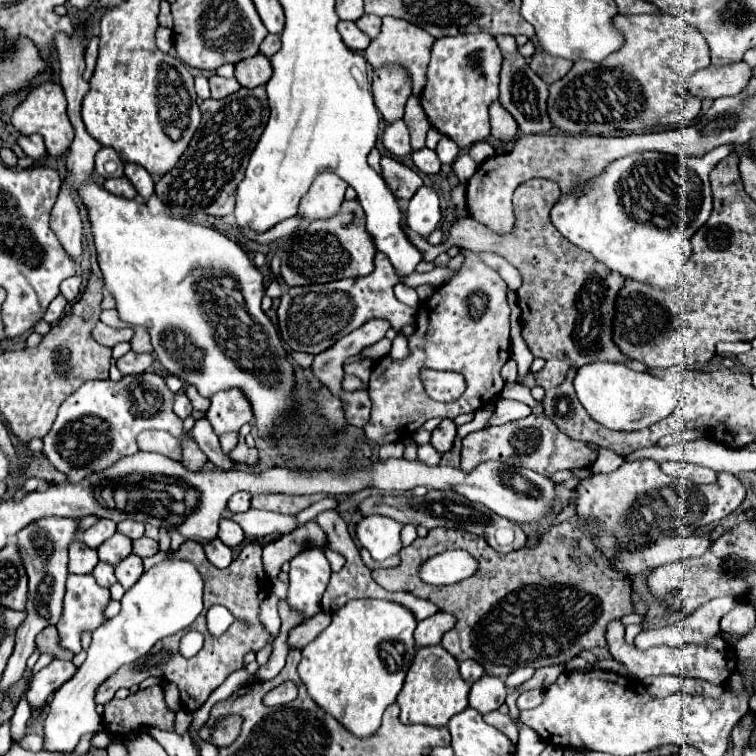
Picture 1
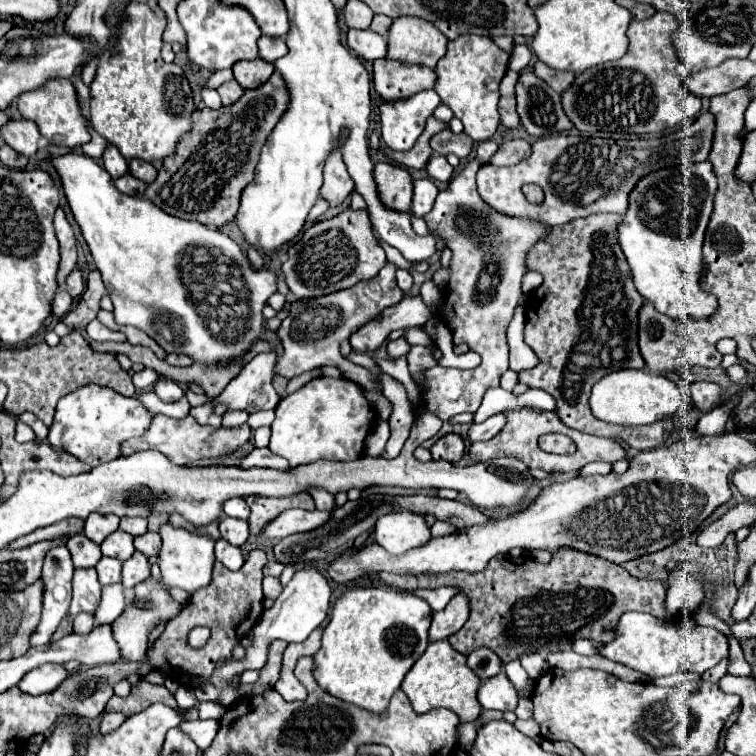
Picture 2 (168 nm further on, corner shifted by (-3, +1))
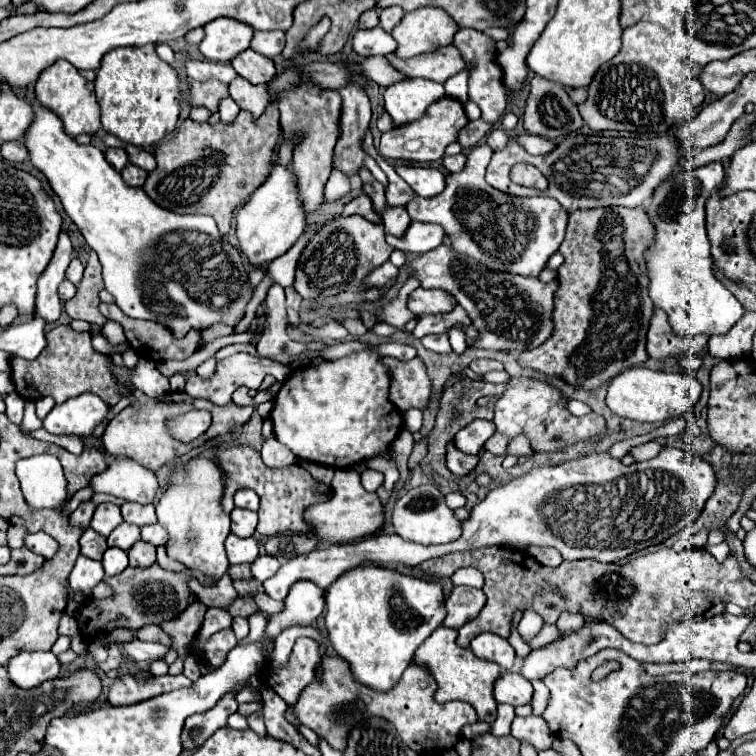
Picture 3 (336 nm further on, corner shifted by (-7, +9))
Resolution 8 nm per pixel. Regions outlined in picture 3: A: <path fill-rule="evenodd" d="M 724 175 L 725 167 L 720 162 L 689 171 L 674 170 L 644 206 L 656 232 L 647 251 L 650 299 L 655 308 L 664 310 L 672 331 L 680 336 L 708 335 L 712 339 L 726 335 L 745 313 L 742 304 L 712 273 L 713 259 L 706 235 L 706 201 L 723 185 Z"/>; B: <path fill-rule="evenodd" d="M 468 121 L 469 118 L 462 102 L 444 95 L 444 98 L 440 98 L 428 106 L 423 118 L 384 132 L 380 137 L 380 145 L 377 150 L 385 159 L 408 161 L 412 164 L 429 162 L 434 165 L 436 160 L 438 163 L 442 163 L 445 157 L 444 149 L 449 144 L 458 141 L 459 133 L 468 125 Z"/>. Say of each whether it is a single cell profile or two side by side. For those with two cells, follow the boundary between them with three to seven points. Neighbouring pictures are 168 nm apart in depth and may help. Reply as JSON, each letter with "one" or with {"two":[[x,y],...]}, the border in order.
{"A":"one","B":"one"}

